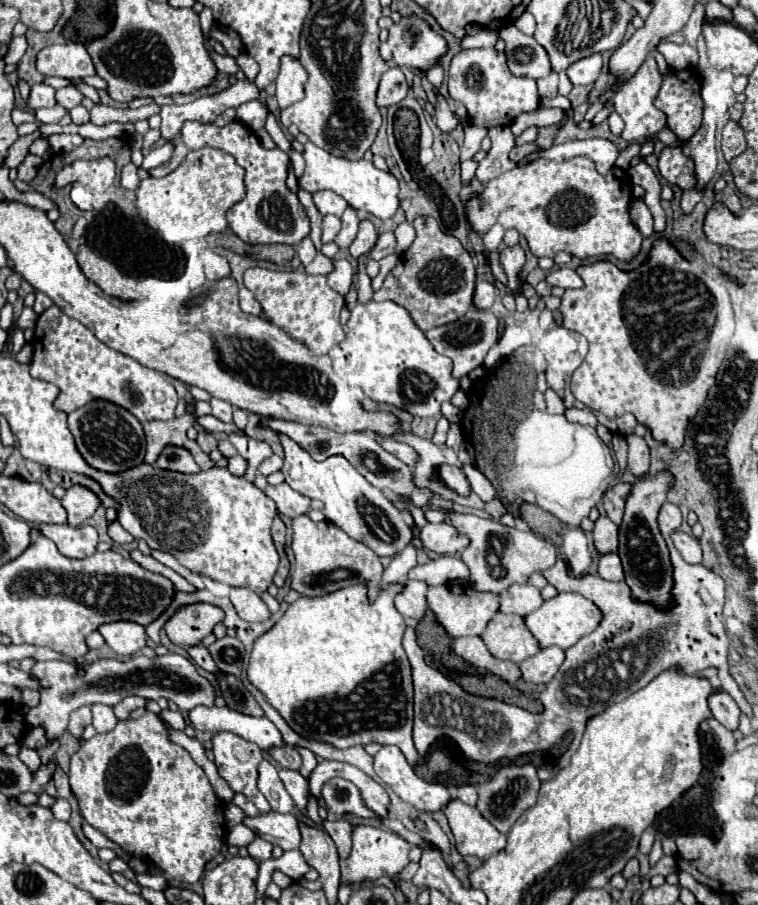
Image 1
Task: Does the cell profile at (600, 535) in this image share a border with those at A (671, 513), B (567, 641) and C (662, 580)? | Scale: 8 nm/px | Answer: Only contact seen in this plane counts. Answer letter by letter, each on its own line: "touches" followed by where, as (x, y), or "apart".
A: apart
B: apart
C: touches (617, 538)

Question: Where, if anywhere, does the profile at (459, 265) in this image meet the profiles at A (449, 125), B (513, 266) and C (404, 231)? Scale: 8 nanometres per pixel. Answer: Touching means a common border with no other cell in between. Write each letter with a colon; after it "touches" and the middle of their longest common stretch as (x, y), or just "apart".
A: apart
B: apart
C: touches (412, 242)

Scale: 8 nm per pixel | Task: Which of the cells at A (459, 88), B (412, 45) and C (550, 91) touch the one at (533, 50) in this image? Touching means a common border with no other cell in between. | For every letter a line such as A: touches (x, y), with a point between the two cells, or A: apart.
A: touches (513, 73)
B: apart
C: touches (544, 76)

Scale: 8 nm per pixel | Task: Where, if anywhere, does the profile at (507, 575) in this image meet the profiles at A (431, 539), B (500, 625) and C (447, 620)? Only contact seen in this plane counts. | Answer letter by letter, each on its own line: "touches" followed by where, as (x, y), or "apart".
A: touches (462, 535)
B: apart
C: touches (482, 591)

